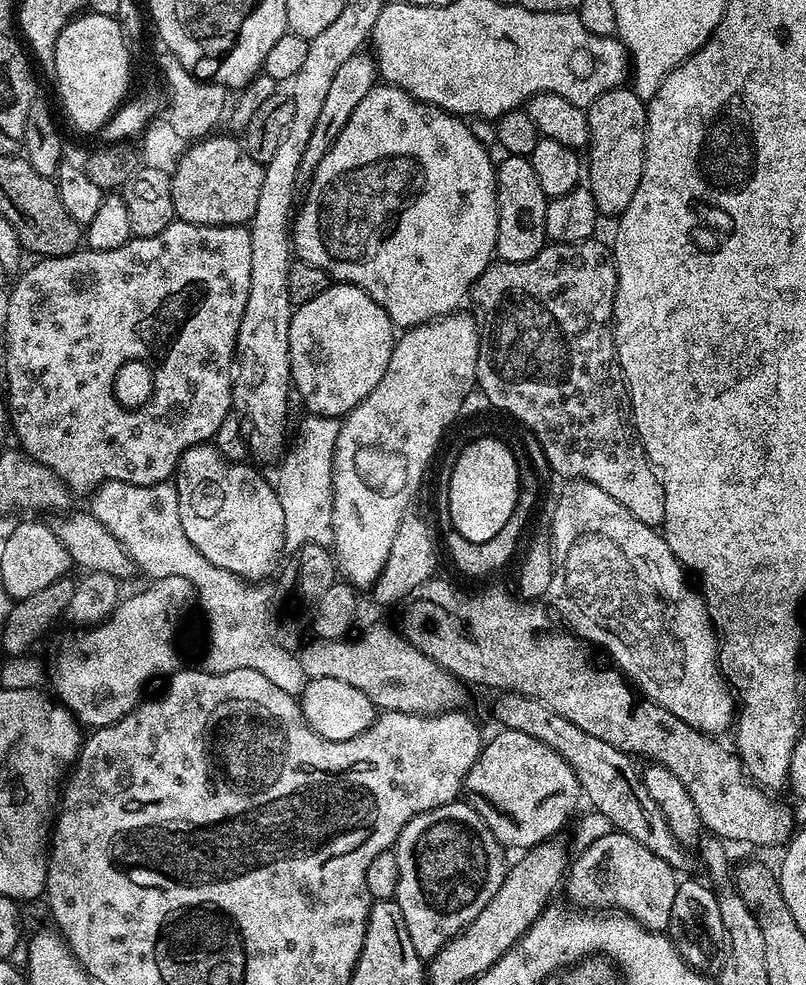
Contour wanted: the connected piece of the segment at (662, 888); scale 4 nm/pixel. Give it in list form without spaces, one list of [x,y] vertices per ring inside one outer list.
[[[613,830],[597,840],[583,845],[580,857],[573,859],[570,864],[570,871],[566,876],[566,888],[568,884],[568,896],[576,906],[591,906],[596,910],[619,910],[632,919],[637,920],[644,928],[652,932],[664,932],[672,923],[672,911],[674,910],[674,894],[678,883],[677,869],[671,868],[666,861],[658,858],[642,842],[634,842],[625,832]]]

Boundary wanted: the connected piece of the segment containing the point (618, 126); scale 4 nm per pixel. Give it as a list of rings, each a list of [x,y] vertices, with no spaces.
[[[631,87],[612,88],[589,104],[588,146],[586,149],[586,186],[594,194],[597,213],[601,217],[619,217],[630,206],[638,182],[642,182],[644,147],[648,129],[645,101]]]

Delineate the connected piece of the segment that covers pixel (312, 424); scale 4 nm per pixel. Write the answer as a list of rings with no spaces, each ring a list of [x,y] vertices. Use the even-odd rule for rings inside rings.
[[[310,414],[306,418],[300,428],[300,445],[287,454],[276,481],[282,505],[284,549],[290,554],[306,544],[329,547],[333,538],[332,460],[341,423],[335,417]]]

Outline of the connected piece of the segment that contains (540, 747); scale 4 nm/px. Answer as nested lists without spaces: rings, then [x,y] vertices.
[[[497,731],[492,741],[485,743],[474,766],[464,776],[464,788],[472,791],[480,801],[475,801],[476,813],[483,818],[484,828],[491,832],[505,849],[520,848],[527,850],[544,840],[553,839],[556,831],[568,820],[568,815],[582,800],[580,781],[576,779],[574,770],[550,746],[530,738],[525,732]]]

